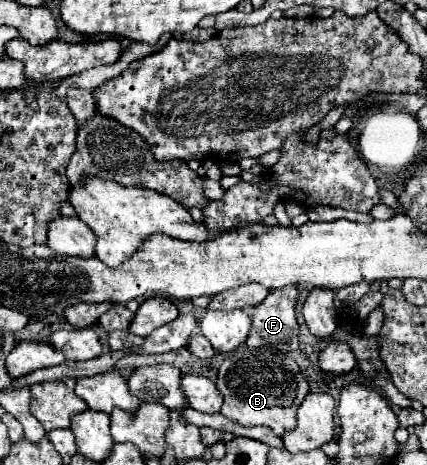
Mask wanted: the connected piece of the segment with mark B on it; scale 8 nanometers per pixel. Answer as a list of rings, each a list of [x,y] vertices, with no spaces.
[[[239,346],[235,352],[227,354],[219,366],[217,388],[223,394],[221,414],[241,426],[267,426],[279,438],[297,426],[297,408],[309,394],[309,382],[301,374],[295,354],[287,350],[271,350],[269,346]]]

